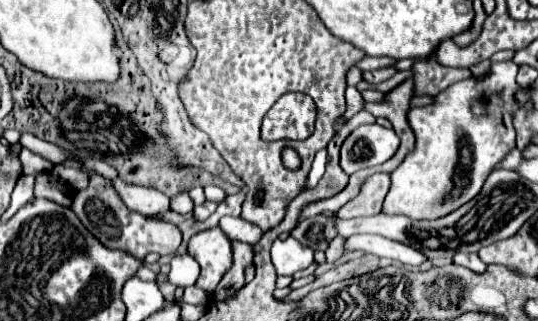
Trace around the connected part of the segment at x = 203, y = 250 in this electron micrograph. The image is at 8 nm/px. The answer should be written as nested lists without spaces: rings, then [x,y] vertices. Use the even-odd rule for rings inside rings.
[[[209,228],[197,232],[189,244],[187,252],[199,262],[201,274],[197,286],[205,292],[213,292],[221,282],[223,274],[231,268],[231,244],[221,228]]]

